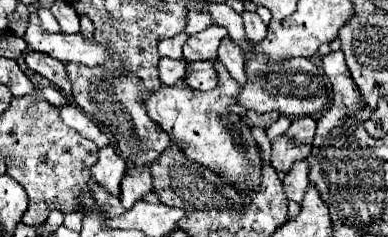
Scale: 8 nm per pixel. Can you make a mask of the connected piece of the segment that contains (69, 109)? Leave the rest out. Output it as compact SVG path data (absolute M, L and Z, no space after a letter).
M67 104L61 108L61 118L67 126L71 126L73 130L77 130L81 136L89 138L91 142L95 142L99 148L109 146L109 138L85 116L85 112L77 106L77 104Z

